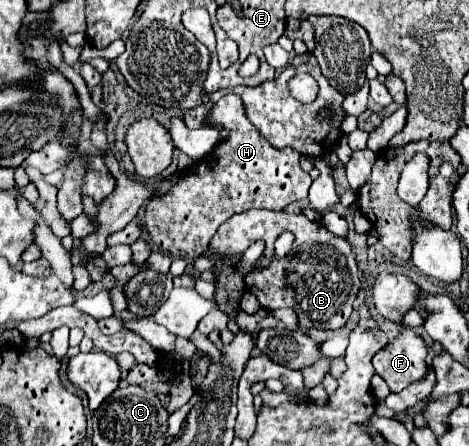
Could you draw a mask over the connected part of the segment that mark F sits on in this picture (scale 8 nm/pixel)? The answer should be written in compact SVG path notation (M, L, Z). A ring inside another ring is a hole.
M403 331L395 343L389 343L373 357L373 367L397 393L429 373L427 345L413 331Z

